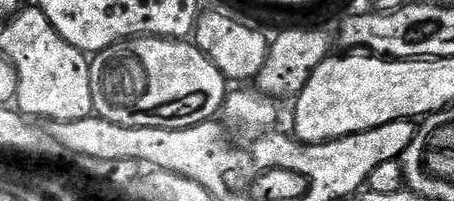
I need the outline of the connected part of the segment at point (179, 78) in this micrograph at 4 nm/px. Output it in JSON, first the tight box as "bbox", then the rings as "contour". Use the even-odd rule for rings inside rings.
{"bbox":[88,38,230,130],"contour":[[[128,38],[91,55],[88,67],[95,117],[130,128],[188,130],[215,119],[230,93],[224,73],[191,41],[179,38]]]}

